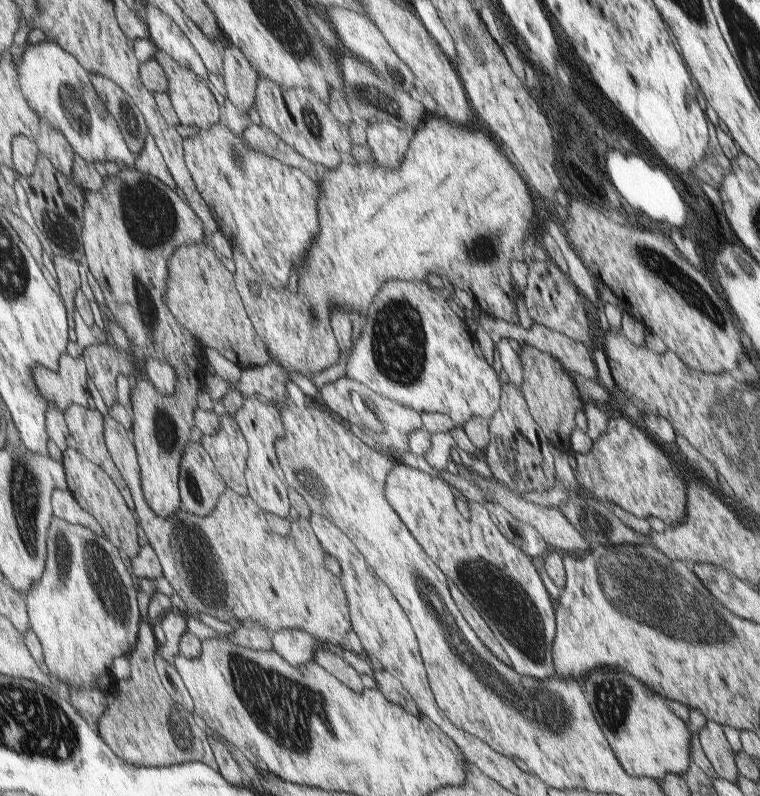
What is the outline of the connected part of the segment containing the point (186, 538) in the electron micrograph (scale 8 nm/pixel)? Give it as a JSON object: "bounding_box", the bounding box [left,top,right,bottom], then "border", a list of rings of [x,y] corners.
{"bounding_box":[105,418,353,646],"border":[[[105,418],[105,442],[131,489],[139,526],[145,531],[149,545],[155,550],[164,568],[164,576],[174,588],[173,592],[186,602],[187,614],[198,616],[198,613],[203,613],[233,627],[261,625],[273,633],[281,629],[305,629],[319,643],[328,642],[340,646],[345,642],[347,632],[353,630],[348,596],[341,577],[333,574],[325,564],[326,550],[314,531],[311,520],[303,517],[293,520],[291,534],[287,538],[281,537],[274,533],[266,512],[253,498],[241,496],[229,488],[220,496],[217,508],[208,517],[197,516],[187,508],[181,509],[177,514],[173,512],[167,518],[160,517],[149,506],[143,490],[142,468],[134,434],[129,434],[127,428],[113,418]]]}

